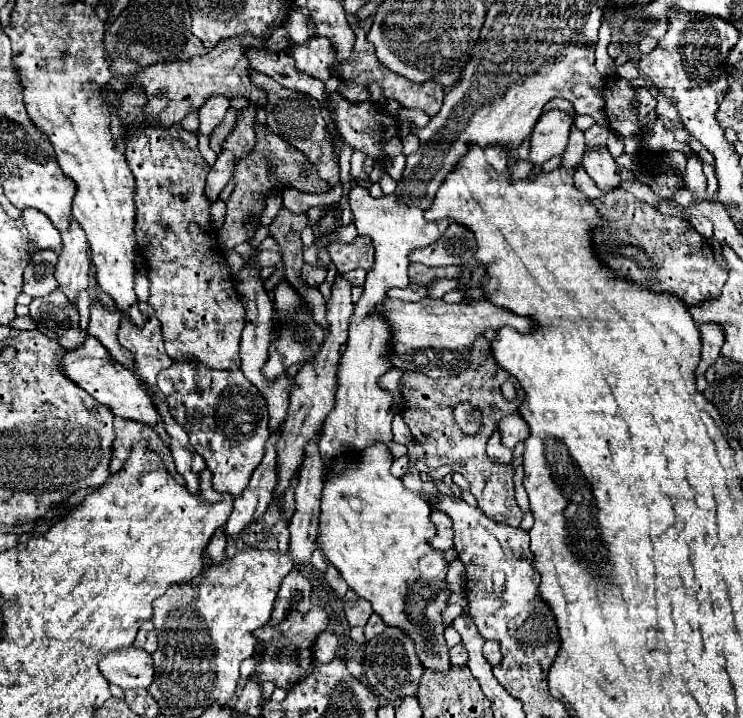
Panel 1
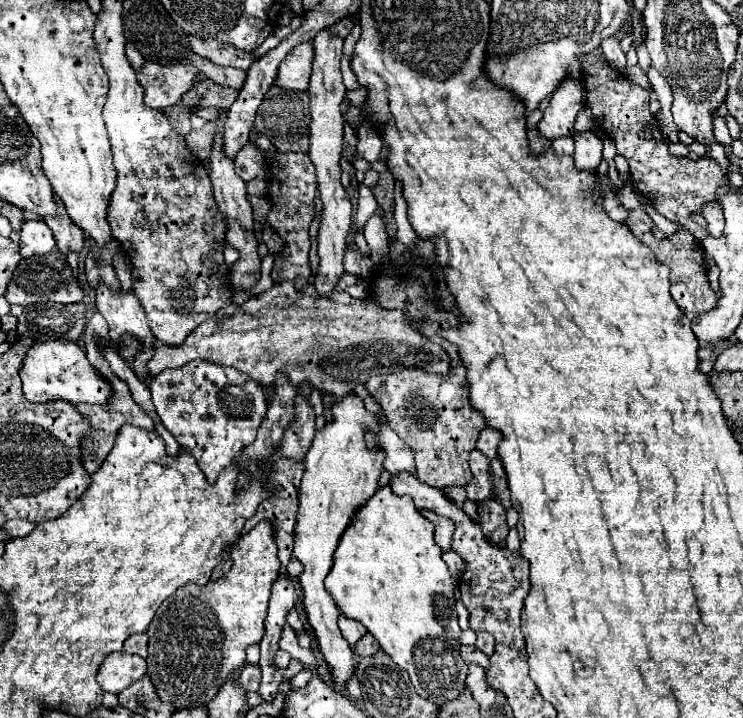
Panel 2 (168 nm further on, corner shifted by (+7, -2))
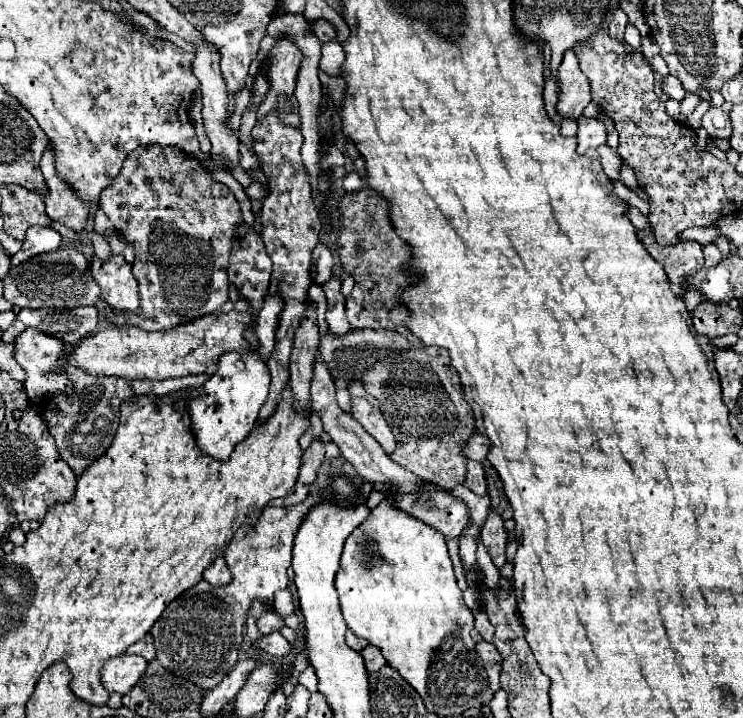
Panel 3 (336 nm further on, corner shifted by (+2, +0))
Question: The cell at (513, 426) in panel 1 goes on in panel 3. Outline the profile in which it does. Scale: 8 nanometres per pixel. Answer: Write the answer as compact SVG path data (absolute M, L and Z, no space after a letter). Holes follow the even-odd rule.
M474 432L466 446L464 446L464 456L468 460L478 460L478 462L484 462L486 456L488 456L488 448L490 448L490 440L478 432Z

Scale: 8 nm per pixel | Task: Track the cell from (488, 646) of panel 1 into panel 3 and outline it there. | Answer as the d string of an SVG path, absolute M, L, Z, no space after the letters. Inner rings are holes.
M476 606L472 612L474 612L474 618L476 618L476 630L482 634L484 640L492 642L492 638L494 638L494 626L488 622L486 612L480 606Z

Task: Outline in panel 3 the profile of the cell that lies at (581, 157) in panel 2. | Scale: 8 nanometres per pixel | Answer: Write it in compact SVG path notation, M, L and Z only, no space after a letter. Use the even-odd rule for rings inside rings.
M578 118L578 154L584 154L588 148L598 148L606 144L606 128L598 118Z

